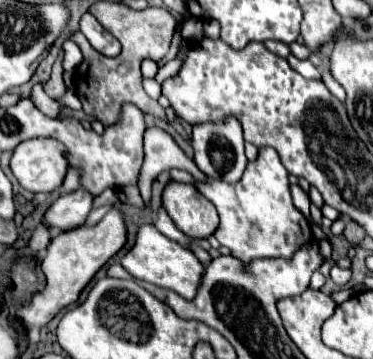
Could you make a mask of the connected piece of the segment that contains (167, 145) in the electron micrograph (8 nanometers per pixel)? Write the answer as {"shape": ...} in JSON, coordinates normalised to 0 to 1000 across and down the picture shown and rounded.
{"shape":[[[397,357],[386,368],[386,462],[375,474],[370,524],[381,540],[381,557],[402,568],[402,518],[408,501],[434,479],[475,468],[499,474],[525,501],[550,501],[550,487],[525,462],[517,443],[504,440],[477,401],[461,390],[456,373],[445,373],[429,357]]]}

